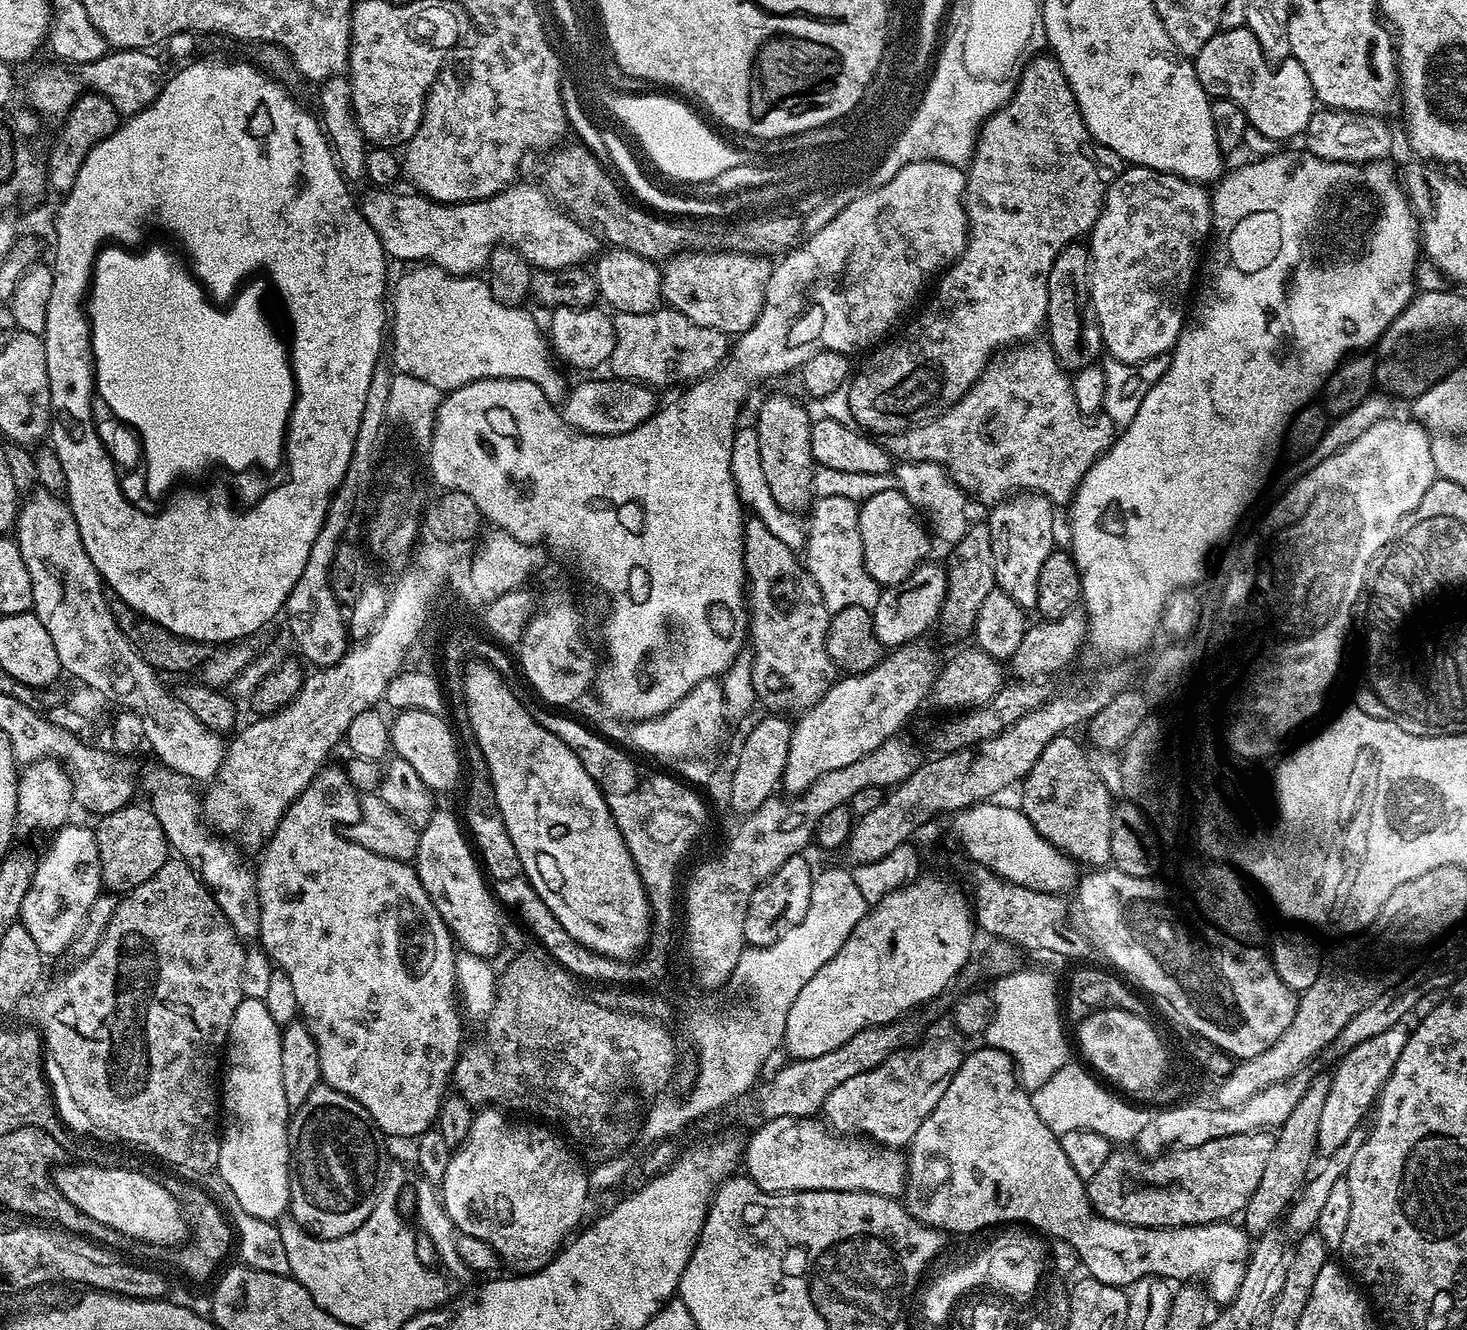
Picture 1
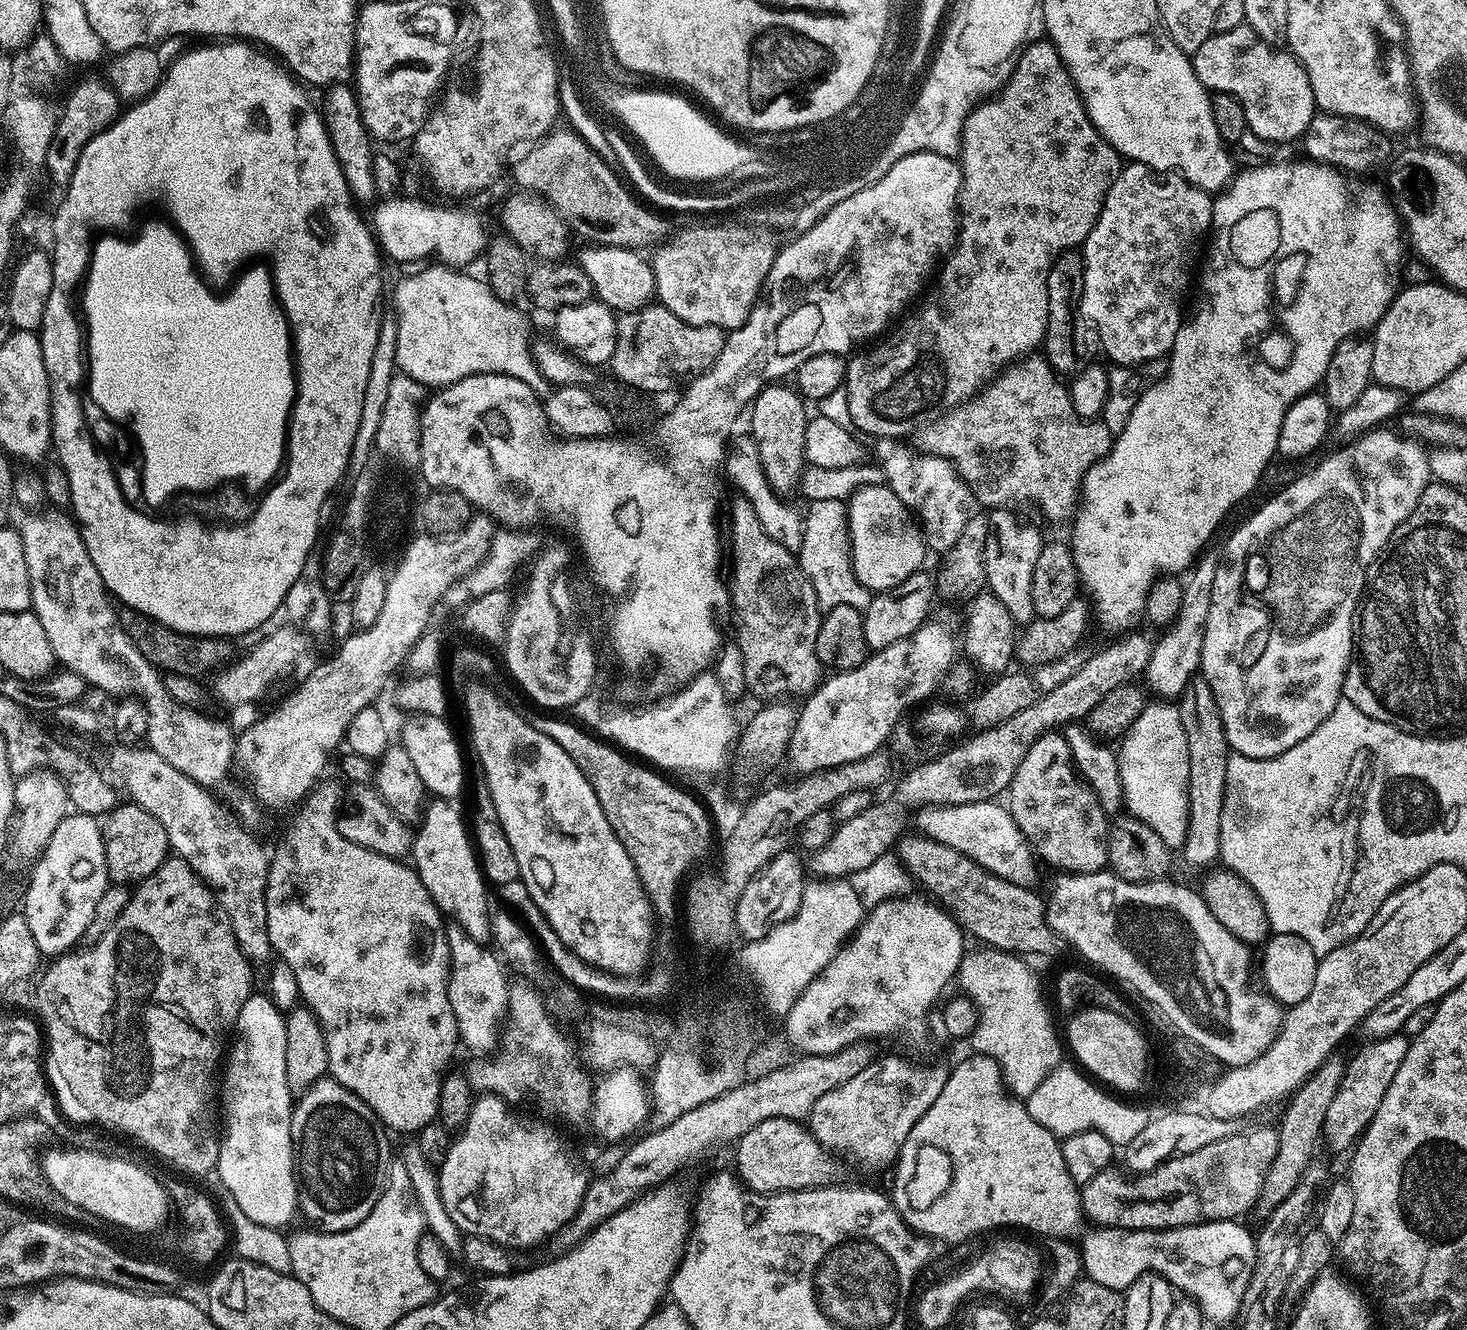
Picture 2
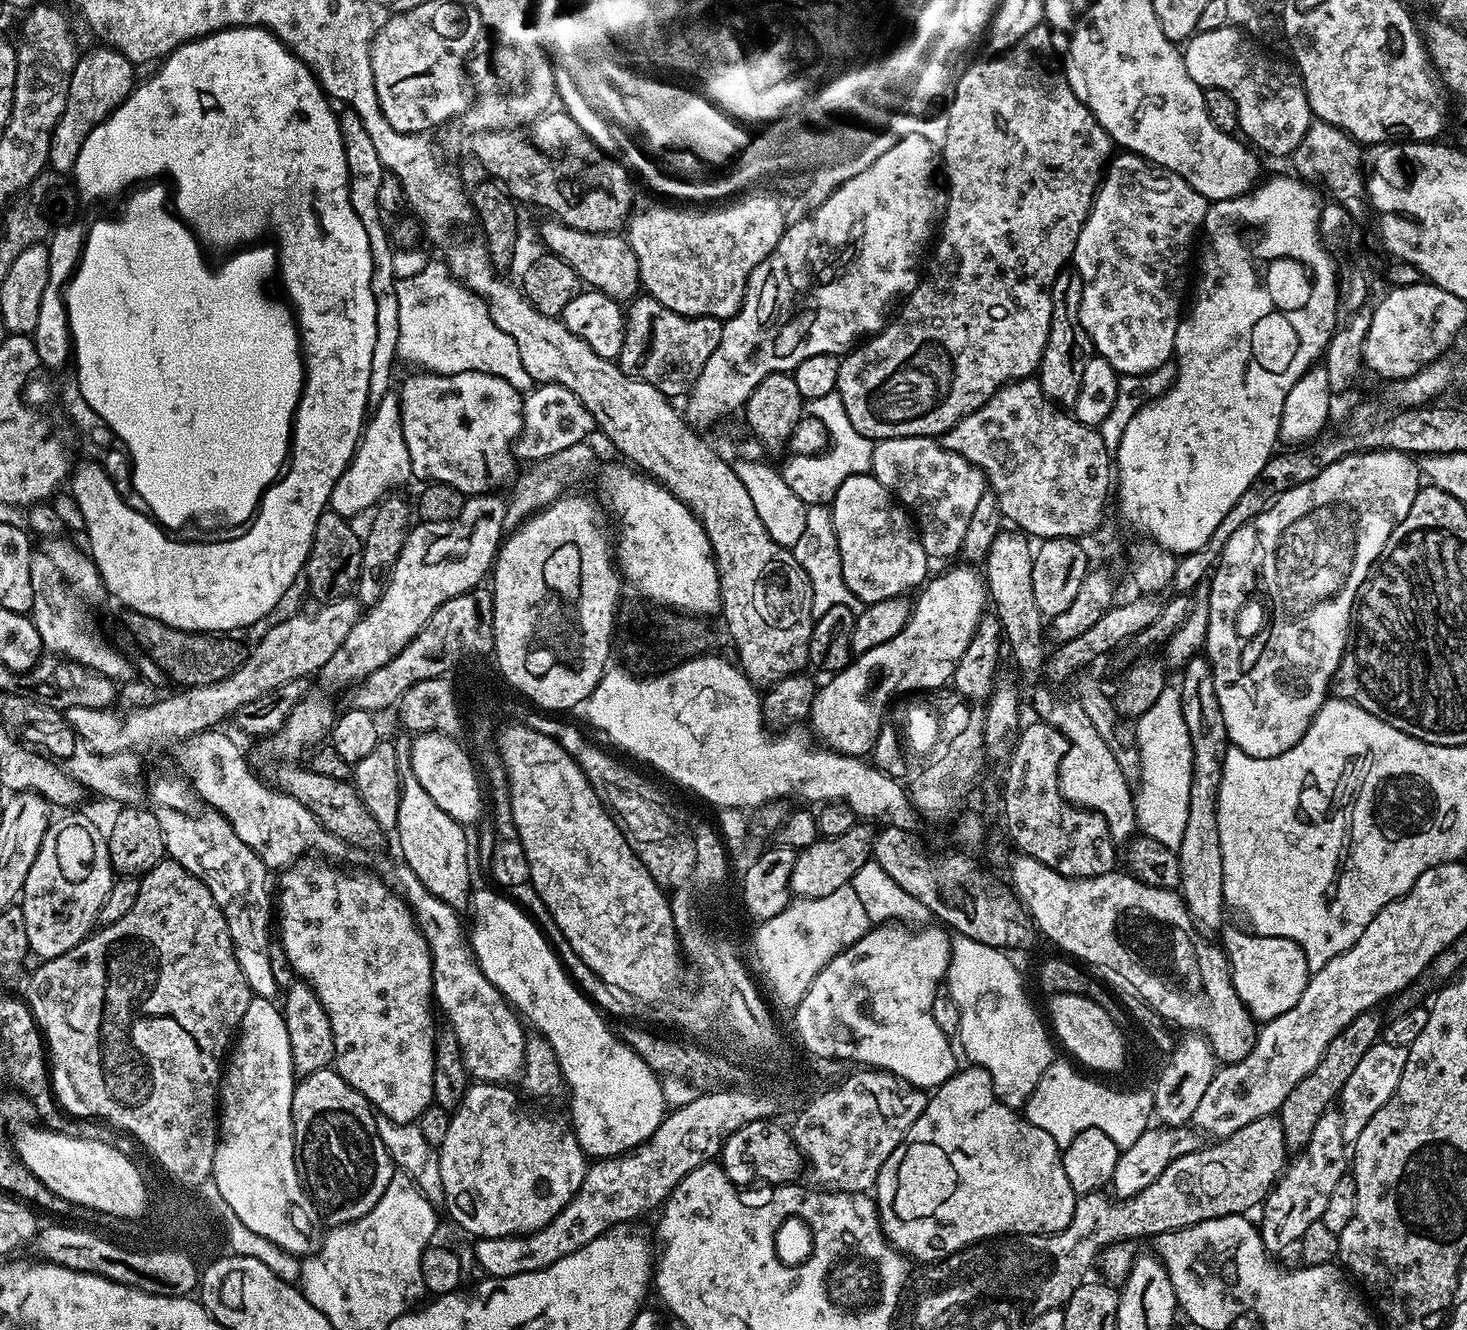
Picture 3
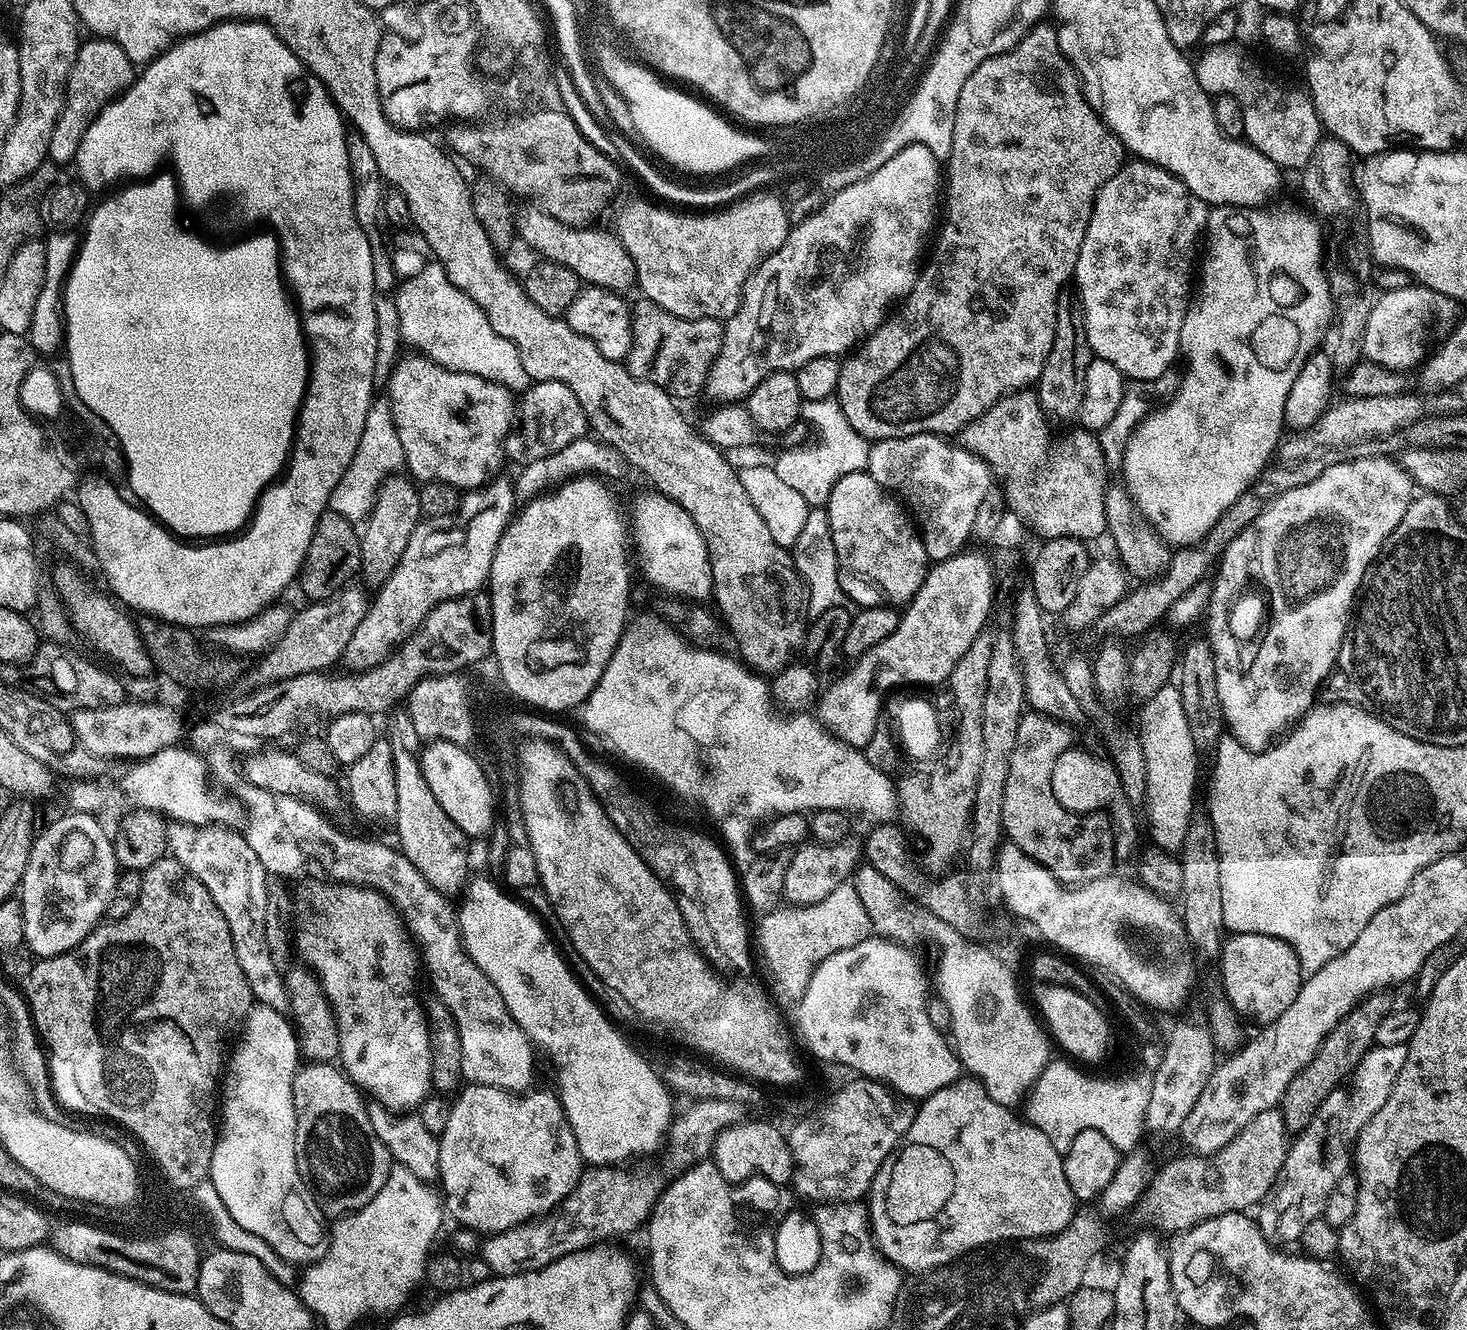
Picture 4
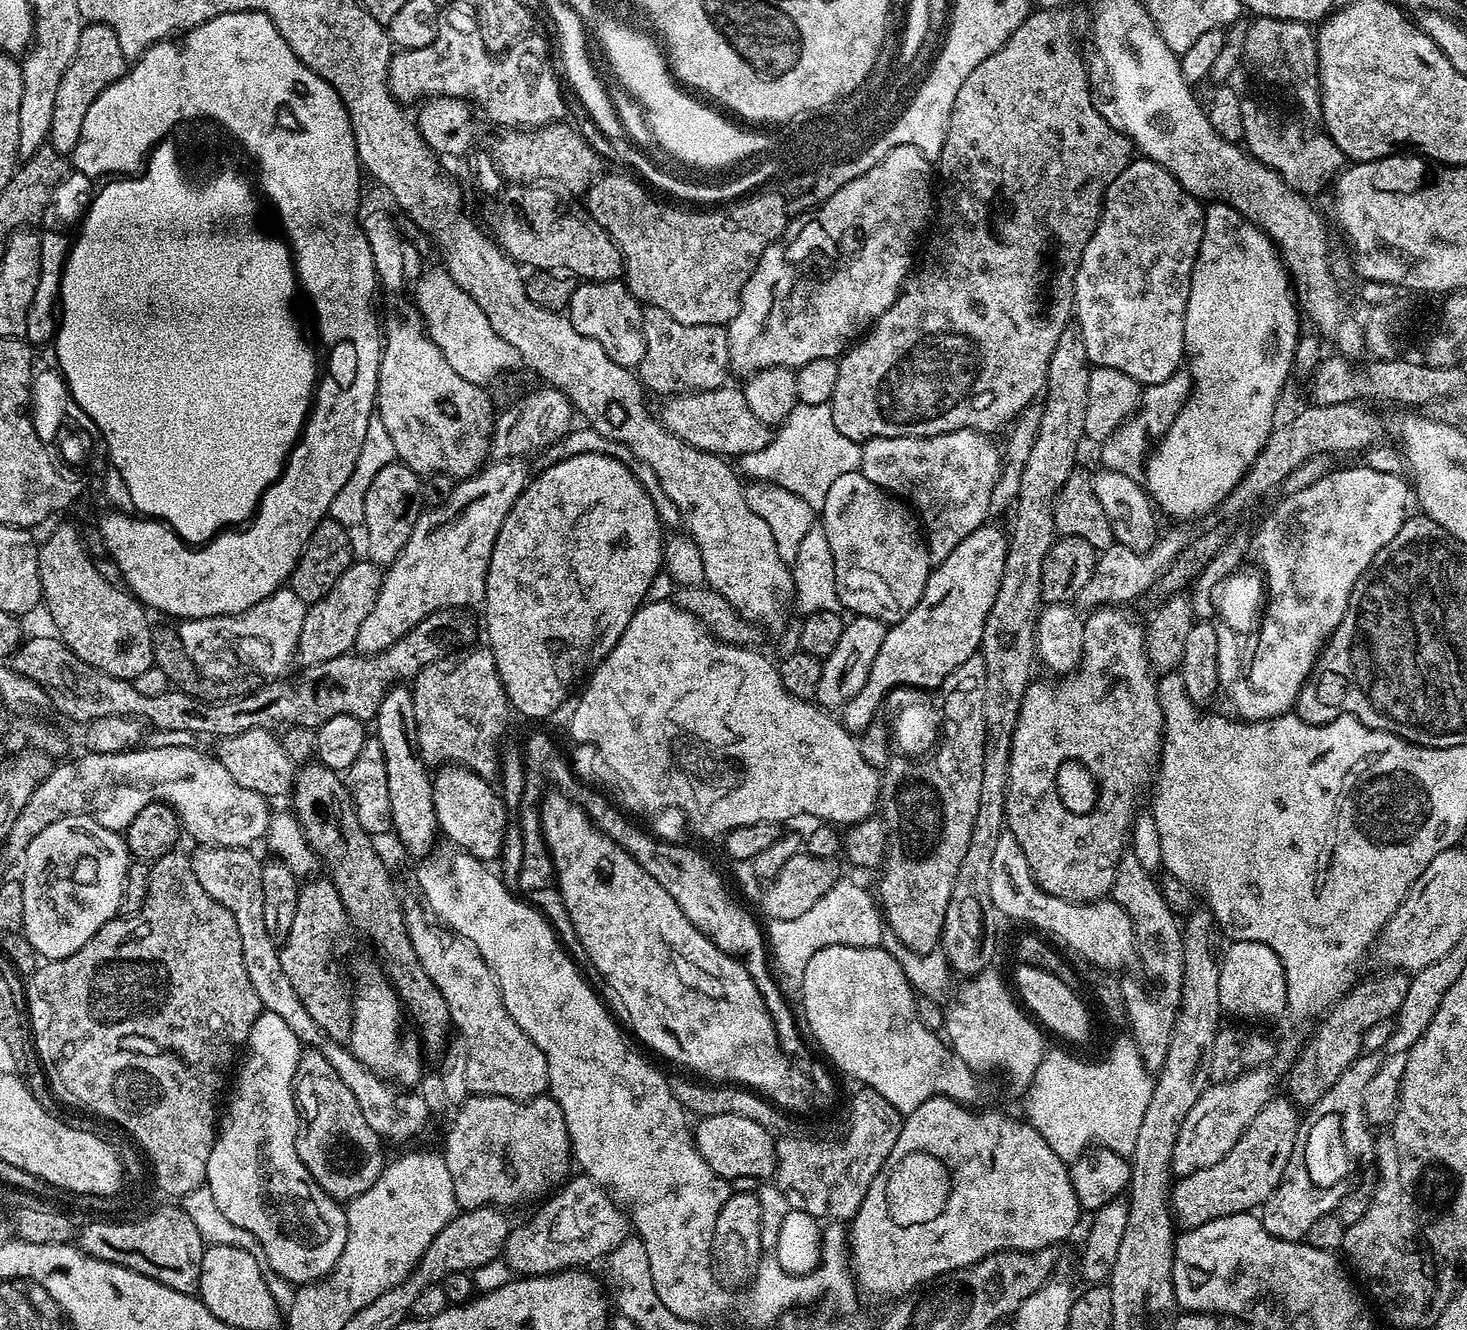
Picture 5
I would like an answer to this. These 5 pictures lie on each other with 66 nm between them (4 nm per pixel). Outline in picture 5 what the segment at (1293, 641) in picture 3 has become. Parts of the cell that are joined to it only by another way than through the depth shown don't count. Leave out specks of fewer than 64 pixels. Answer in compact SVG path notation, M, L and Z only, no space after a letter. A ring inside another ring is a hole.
M1367 466L1359 467L1337 467L1306 489L1285 495L1284 501L1261 522L1256 536L1254 532L1254 552L1256 550L1260 555L1259 567L1268 582L1260 622L1264 634L1256 664L1252 664L1252 680L1232 688L1236 699L1230 704L1241 721L1273 720L1276 716L1283 716L1302 696L1310 680L1308 675L1316 664L1316 655L1325 651L1338 625L1345 623L1350 594L1358 578L1370 566L1378 550L1398 534L1405 522L1408 500L1410 504L1409 481L1394 473L1378 473Z

